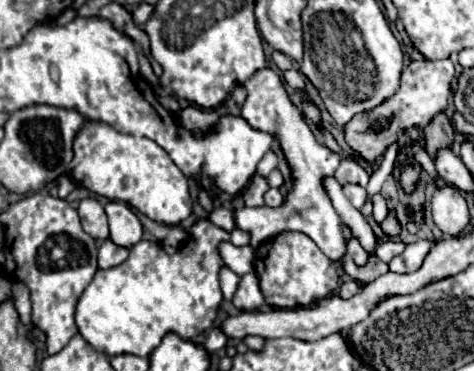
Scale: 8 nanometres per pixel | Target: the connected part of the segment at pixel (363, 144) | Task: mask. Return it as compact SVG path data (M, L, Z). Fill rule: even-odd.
M451 60L411 62L401 74L401 86L393 94L393 98L385 100L373 110L355 114L343 126L345 142L361 160L373 164L399 138L399 136L385 136L385 134L403 134L409 128L425 128L439 112L447 108L453 78L455 78L455 66Z

